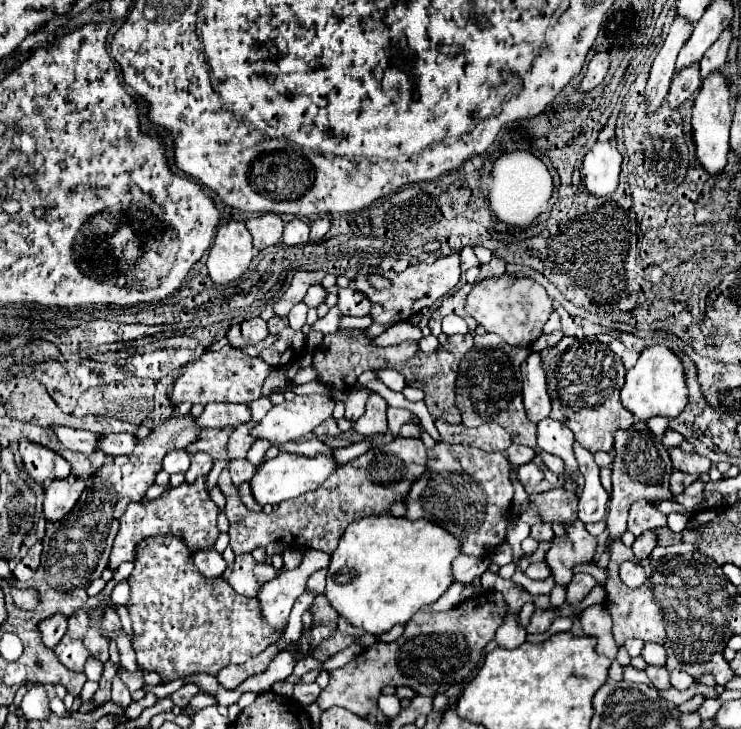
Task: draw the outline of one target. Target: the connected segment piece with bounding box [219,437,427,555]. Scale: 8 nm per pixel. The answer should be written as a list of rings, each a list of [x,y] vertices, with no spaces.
[[[395,437],[387,445],[371,447],[365,455],[339,465],[337,473],[329,477],[319,489],[313,493],[305,493],[301,497],[283,501],[271,513],[253,513],[239,499],[239,489],[233,485],[229,471],[225,469],[219,477],[219,487],[227,499],[225,515],[229,519],[229,537],[235,555],[251,553],[257,547],[267,547],[269,543],[285,543],[289,547],[317,549],[325,553],[333,553],[345,527],[353,519],[369,517],[369,515],[387,515],[393,501],[403,501],[405,493],[409,493],[413,481],[421,477],[425,471],[427,449],[421,439],[403,439]]]

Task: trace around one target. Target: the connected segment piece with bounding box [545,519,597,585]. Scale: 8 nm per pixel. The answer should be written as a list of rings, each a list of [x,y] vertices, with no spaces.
[[[579,519],[565,525],[565,535],[557,537],[545,555],[545,561],[551,567],[555,581],[567,585],[573,579],[571,569],[577,563],[587,565],[593,561],[595,547],[597,547],[597,539],[587,533],[585,525]]]

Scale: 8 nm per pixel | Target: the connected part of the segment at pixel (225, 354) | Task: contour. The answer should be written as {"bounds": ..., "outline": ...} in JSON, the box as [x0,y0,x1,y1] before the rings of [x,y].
{"bounds":[171,347,274,405],"outline":[[[223,347],[219,351],[207,351],[197,361],[193,361],[175,381],[171,391],[171,401],[175,405],[183,401],[195,403],[251,403],[262,396],[261,389],[265,379],[274,368],[259,357],[249,357],[235,347]]]}

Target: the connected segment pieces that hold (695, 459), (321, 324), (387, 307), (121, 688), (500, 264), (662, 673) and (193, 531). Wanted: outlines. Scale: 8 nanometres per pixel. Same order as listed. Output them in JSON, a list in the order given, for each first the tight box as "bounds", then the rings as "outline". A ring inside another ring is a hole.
[{"bounds":[669,447,711,475],"outline":[[[679,447],[669,449],[669,455],[671,455],[671,461],[673,461],[673,467],[679,469],[679,471],[685,471],[685,473],[703,475],[711,467],[711,461],[707,457],[701,457],[697,453],[685,453]]]},{"bounds":[311,309,339,333],"outline":[[[331,309],[329,313],[327,313],[327,317],[323,317],[323,319],[317,319],[315,321],[315,325],[311,327],[311,329],[315,329],[315,331],[321,331],[321,333],[335,333],[339,327],[339,319],[337,319],[337,309]]]},{"bounds":[353,255,461,337],"outline":[[[447,255],[447,257],[441,257],[437,259],[435,263],[427,265],[427,263],[419,263],[419,265],[413,265],[409,269],[405,269],[403,273],[395,273],[395,271],[387,271],[385,277],[393,281],[393,287],[389,289],[383,289],[383,291],[377,291],[373,289],[369,283],[367,283],[367,273],[365,269],[359,269],[355,279],[353,279],[353,285],[357,291],[361,291],[369,301],[371,301],[371,317],[373,317],[373,325],[367,329],[367,335],[371,337],[377,337],[381,335],[391,323],[395,321],[405,321],[409,319],[411,315],[419,313],[423,307],[431,307],[435,305],[441,297],[445,297],[461,279],[461,269],[459,269],[459,255]]]},{"bounds":[113,675,131,707],"outline":[[[119,675],[113,677],[113,701],[117,701],[123,707],[127,707],[131,703],[131,693],[129,693],[127,685],[119,679]]]},{"bounds":[481,253,507,280],"outline":[[[493,253],[491,263],[485,263],[485,265],[481,266],[481,279],[483,280],[492,275],[501,275],[501,273],[505,273],[505,267],[507,267],[507,263],[505,263],[501,257],[497,257],[497,255]]]},{"bounds":[645,667,671,691],"outline":[[[647,667],[645,673],[651,679],[651,683],[653,683],[655,689],[663,691],[663,689],[669,689],[671,687],[671,683],[667,681],[667,669],[665,667]]]},{"bounds":[109,451,219,571],"outline":[[[197,451],[191,457],[189,471],[185,473],[185,479],[193,481],[193,483],[181,483],[179,487],[165,491],[161,497],[147,501],[145,505],[141,505],[141,503],[129,505],[129,509],[121,517],[121,527],[119,527],[119,533],[117,533],[113,549],[111,549],[111,559],[109,559],[111,571],[115,571],[119,567],[119,563],[134,562],[135,548],[143,539],[151,537],[151,535],[175,535],[175,537],[183,539],[189,549],[199,549],[199,547],[205,549],[205,547],[215,545],[215,539],[219,535],[219,529],[217,529],[219,507],[207,495],[209,493],[207,483],[205,483],[207,477],[199,477],[199,475],[207,475],[211,471],[211,465],[213,465],[213,459],[207,453]]]}]

